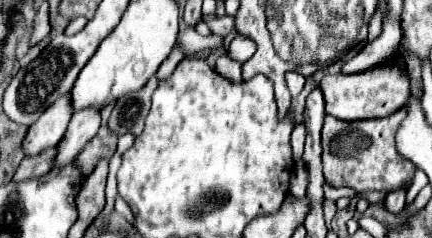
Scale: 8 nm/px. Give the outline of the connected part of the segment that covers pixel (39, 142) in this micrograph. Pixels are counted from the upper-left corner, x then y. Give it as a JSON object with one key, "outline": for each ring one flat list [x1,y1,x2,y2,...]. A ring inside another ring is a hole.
{"outline":[[67,93,65,97,59,97,39,117,39,121,29,127,29,133,23,141,25,155,37,155,47,147,55,147,61,141,61,137,65,135,71,115,73,115,73,105,71,105,71,97]]}

